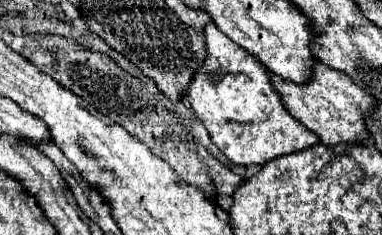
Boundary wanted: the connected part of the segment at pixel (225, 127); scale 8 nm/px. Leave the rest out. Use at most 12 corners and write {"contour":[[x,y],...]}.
{"contour":[[206,24],[186,98],[240,166],[318,144],[264,64]]}

